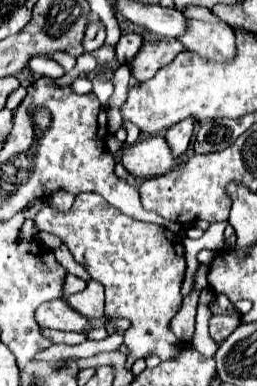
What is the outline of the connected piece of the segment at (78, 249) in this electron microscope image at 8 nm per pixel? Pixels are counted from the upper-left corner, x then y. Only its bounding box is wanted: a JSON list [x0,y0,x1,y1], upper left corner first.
[33,193,187,367]

